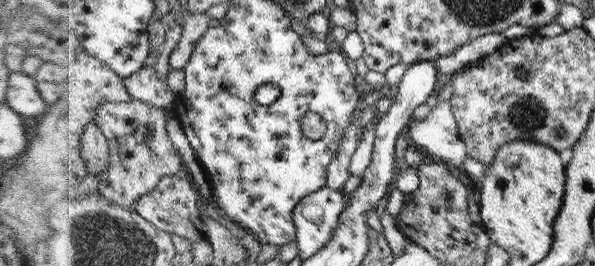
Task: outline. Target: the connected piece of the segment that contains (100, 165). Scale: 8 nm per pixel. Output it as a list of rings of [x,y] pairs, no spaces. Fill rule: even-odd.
[[[95,122],[84,133],[83,157],[86,159],[92,178],[97,178],[109,169],[111,163],[109,138]]]

